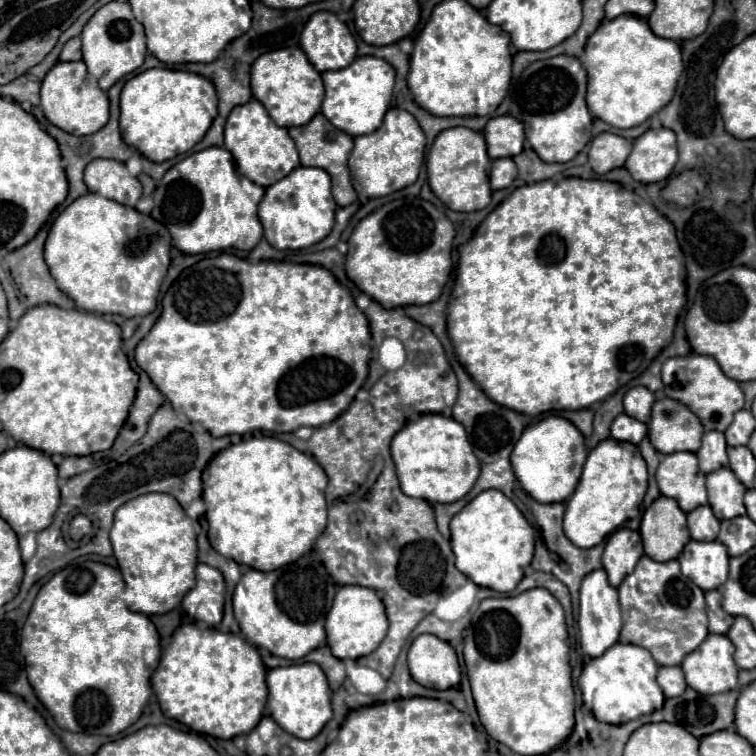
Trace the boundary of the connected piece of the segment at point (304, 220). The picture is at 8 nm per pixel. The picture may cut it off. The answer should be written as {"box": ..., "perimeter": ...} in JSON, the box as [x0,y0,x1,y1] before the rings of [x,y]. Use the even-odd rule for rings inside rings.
{"box":[259,167,337,249],"perimeter":[[[297,167],[287,177],[265,189],[265,197],[259,203],[259,219],[263,235],[271,247],[283,249],[305,249],[331,233],[335,223],[337,203],[331,195],[331,179],[317,167]]]}

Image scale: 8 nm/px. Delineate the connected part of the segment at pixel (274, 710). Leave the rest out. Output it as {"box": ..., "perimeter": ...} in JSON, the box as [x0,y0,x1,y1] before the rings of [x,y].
{"box":[267,663,331,739],"perimeter":[[[317,663],[269,669],[267,687],[267,709],[271,717],[277,719],[277,725],[285,727],[289,735],[297,735],[297,739],[313,739],[331,719],[331,689],[325,679],[325,673],[321,671],[321,667],[317,667]]]}

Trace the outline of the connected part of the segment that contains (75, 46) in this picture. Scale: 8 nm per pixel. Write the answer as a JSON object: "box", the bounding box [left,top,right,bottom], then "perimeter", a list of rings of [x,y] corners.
{"box":[59,37,81,61],"perimeter":[[[73,37],[65,43],[59,61],[81,61],[81,39]]]}

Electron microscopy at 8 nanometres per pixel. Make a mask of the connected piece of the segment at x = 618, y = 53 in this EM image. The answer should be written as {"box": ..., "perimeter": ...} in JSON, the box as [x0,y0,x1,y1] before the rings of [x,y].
{"box":[583,15,683,129],"perimeter":[[[619,15],[611,21],[605,19],[587,39],[583,67],[589,75],[587,107],[591,115],[611,127],[629,129],[647,121],[673,99],[683,61],[679,45],[671,39],[657,39],[647,19]]]}

